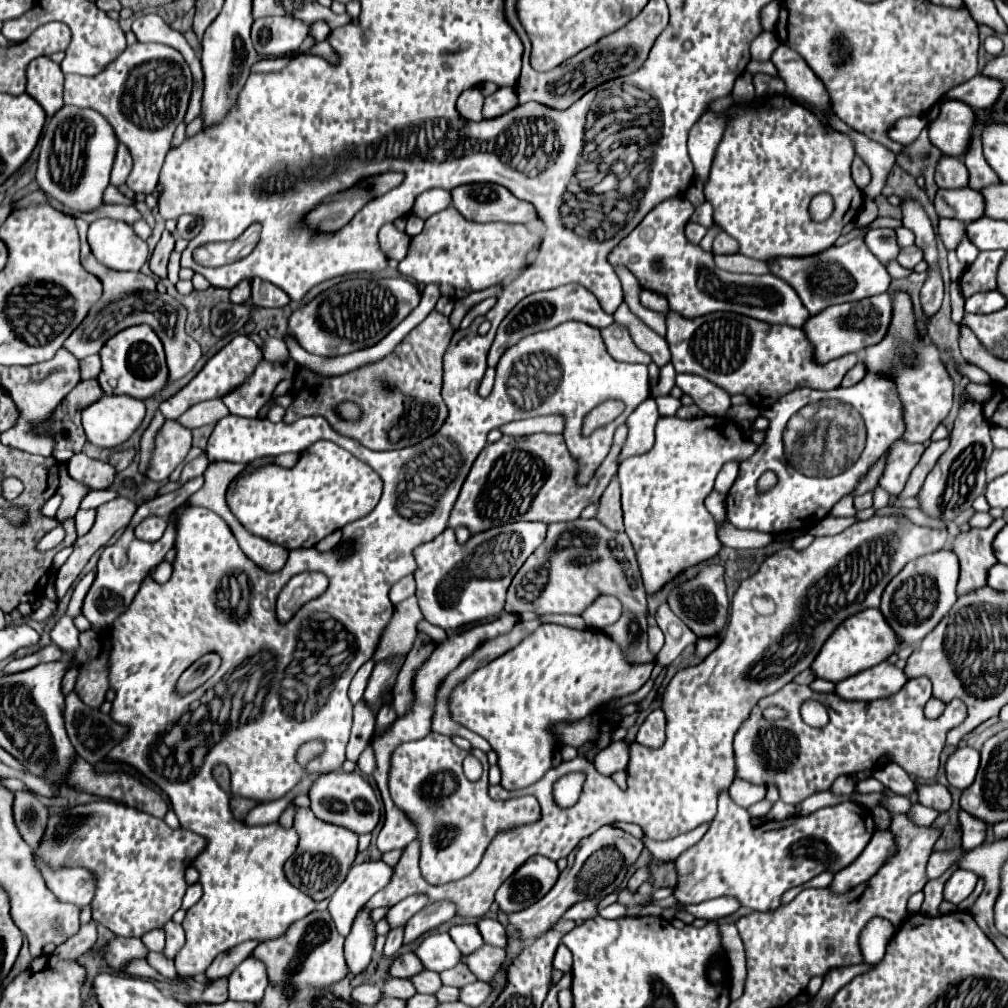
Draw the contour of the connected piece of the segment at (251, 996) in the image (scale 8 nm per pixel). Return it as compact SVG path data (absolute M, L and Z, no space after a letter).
M248 957L248 961L242 961L228 977L228 999L260 1003L266 987L268 981L264 965Z

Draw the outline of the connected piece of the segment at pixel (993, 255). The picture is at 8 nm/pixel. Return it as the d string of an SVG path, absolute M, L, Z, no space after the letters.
M980 251L978 253L976 261L970 263L960 277L960 287L962 287L964 297L970 297L980 291L996 289L996 273L1004 255L1006 255L1004 251Z

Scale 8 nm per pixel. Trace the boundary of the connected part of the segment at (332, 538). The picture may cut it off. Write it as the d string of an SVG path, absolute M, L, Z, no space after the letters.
M336 531L336 533L328 535L328 537L324 537L324 539L316 545L316 549L320 549L320 551L328 551L328 549L334 549L340 541L342 541L342 533Z

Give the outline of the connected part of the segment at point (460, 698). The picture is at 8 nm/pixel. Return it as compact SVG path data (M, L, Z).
M542 623L532 635L518 643L508 653L500 655L492 663L470 673L450 697L452 719L482 735L498 753L498 765L502 771L502 785L506 789L522 789L538 781L550 767L558 749L556 723L574 723L590 717L610 701L636 693L652 673L654 663L632 665L624 651L606 633L596 629L570 629L556 623Z

